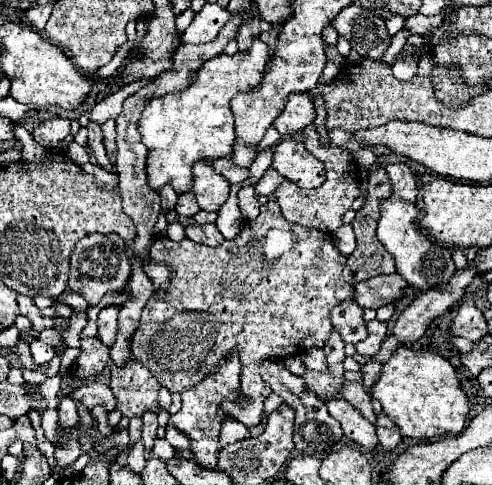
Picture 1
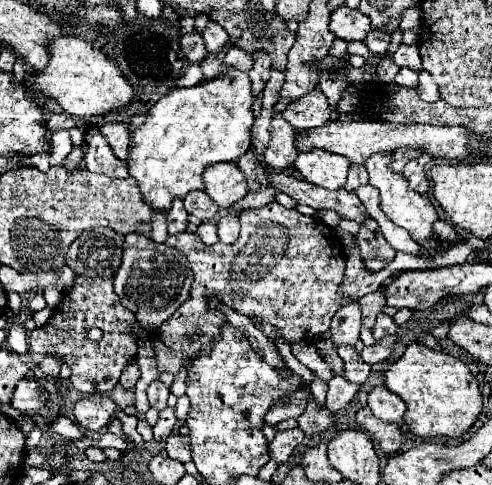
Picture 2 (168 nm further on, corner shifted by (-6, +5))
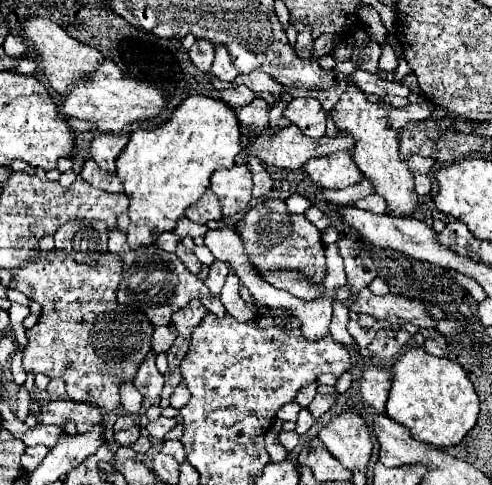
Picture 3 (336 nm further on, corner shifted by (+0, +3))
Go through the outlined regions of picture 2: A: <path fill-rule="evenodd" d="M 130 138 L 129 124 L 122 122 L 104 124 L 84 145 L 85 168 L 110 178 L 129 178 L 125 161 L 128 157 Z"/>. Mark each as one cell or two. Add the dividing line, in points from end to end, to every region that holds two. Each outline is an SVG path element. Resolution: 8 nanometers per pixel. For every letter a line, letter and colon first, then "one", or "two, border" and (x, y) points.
A: two, border (99, 131), (111, 151), (124, 161)

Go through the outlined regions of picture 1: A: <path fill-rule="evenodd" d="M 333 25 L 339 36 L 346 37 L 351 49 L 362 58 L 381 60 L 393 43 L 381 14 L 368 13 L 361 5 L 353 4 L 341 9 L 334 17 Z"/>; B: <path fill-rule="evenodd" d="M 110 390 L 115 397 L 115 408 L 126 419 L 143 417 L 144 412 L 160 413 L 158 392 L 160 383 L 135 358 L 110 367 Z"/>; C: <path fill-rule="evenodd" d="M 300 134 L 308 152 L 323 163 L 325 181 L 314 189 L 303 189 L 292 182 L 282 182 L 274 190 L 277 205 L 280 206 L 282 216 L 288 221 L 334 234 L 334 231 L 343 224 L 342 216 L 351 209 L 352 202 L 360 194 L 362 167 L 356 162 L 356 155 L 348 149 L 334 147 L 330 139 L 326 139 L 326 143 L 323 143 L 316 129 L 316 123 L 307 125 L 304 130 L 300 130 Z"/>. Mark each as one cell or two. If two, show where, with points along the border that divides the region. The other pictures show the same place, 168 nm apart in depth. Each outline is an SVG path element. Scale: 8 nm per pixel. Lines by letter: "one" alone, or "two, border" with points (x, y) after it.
A: one
B: one
C: one

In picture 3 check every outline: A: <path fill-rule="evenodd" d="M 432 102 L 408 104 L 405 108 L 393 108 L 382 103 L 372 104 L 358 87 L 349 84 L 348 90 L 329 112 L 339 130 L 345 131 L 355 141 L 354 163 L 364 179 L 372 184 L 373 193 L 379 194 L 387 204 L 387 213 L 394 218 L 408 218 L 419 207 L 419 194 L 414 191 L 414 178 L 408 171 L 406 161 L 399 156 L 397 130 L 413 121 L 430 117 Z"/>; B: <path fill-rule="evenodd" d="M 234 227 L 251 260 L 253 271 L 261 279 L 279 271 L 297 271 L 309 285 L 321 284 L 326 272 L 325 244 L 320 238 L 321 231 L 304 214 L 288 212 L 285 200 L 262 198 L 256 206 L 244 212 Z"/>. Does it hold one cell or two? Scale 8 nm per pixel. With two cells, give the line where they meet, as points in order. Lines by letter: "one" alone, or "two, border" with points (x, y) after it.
A: one
B: one

